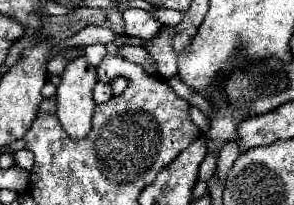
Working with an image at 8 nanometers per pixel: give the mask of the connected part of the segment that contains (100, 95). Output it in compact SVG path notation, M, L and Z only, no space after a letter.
M97 83L95 85L95 89L93 89L93 101L95 101L95 105L101 105L101 103L105 103L109 97L111 97L113 93L111 93L111 85L109 83Z

